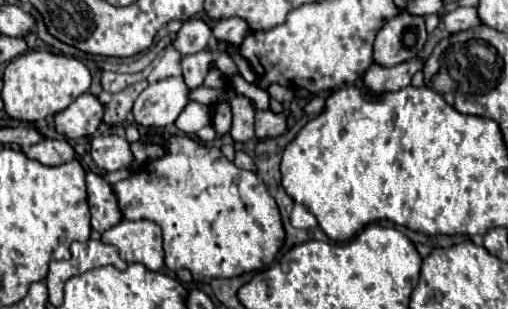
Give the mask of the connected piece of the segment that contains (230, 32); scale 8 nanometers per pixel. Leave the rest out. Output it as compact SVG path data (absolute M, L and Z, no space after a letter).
M224 18L212 28L212 32L214 32L216 40L226 40L230 44L240 46L244 36L250 32L250 26L242 18Z

